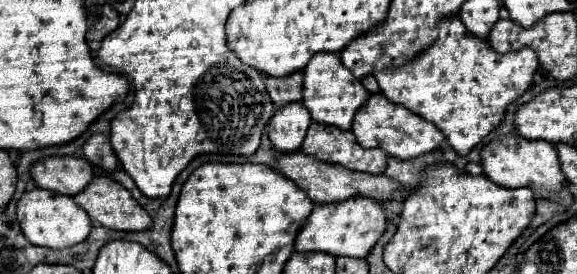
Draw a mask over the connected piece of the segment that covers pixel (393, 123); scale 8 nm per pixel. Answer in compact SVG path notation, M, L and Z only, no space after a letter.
M381 93L369 95L369 99L361 107L361 111L355 113L351 131L357 139L357 143L361 143L361 147L367 147L367 149L381 147L383 151L387 151L391 157L397 157L397 159L413 159L417 155L433 151L445 139L441 135L441 131L437 131L437 127L433 127L433 123L421 119L407 107L401 107L401 105L385 99L385 95L381 95Z

